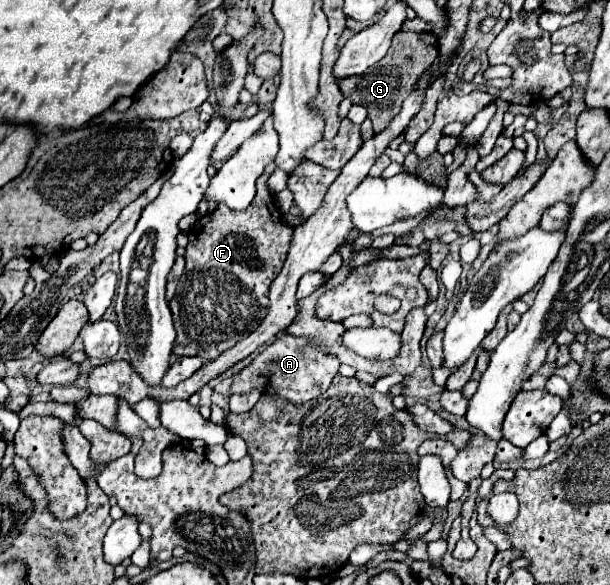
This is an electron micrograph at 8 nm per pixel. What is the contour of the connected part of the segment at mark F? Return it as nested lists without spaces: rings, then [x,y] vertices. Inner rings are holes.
[[[268,165],[260,181],[256,181],[256,197],[252,205],[244,211],[232,211],[226,205],[218,205],[212,213],[200,217],[194,227],[188,231],[190,243],[186,247],[186,271],[178,281],[176,295],[170,301],[174,327],[176,327],[176,341],[174,353],[176,355],[190,355],[202,357],[204,361],[218,359],[226,349],[234,347],[238,341],[246,339],[252,331],[256,331],[268,313],[268,294],[272,281],[282,271],[286,261],[288,245],[292,239],[292,227],[284,221],[276,221],[276,205],[274,197],[268,189],[268,177],[274,173],[276,165]]]

